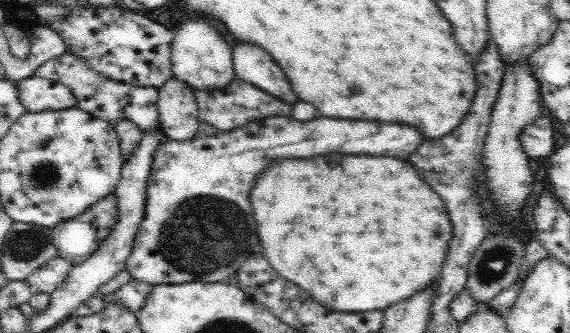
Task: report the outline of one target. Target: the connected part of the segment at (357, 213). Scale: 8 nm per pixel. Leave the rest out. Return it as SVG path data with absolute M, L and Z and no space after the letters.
M327 154L315 158L287 158L287 160L273 160L261 174L257 174L251 190L249 190L253 217L256 223L256 234L260 241L259 251L264 255L269 265L284 280L305 290L313 301L329 309L342 313L364 313L372 310L383 311L391 304L409 298L415 290L425 289L441 273L445 256L448 254L452 240L453 228L448 212L441 197L421 180L417 170L409 162L401 162L389 156L347 156L347 154Z

